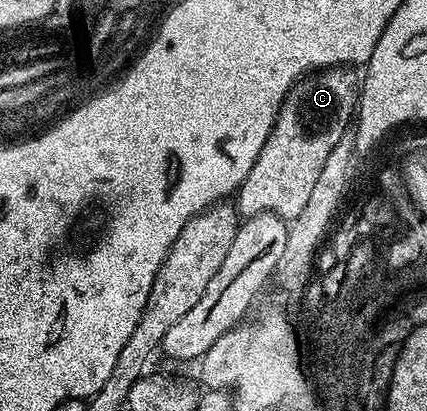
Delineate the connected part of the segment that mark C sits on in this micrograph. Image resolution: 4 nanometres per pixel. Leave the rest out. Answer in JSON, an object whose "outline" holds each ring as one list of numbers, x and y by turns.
{"outline":[[331,66,328,70,306,74,305,77,297,79,295,85,289,89,268,142,260,150,251,172,247,172,247,180,236,191,235,205,242,215,277,214,280,218,294,220,303,212,327,156,347,134,354,121,359,101,359,82,356,77,353,79,353,74,352,69]]}

